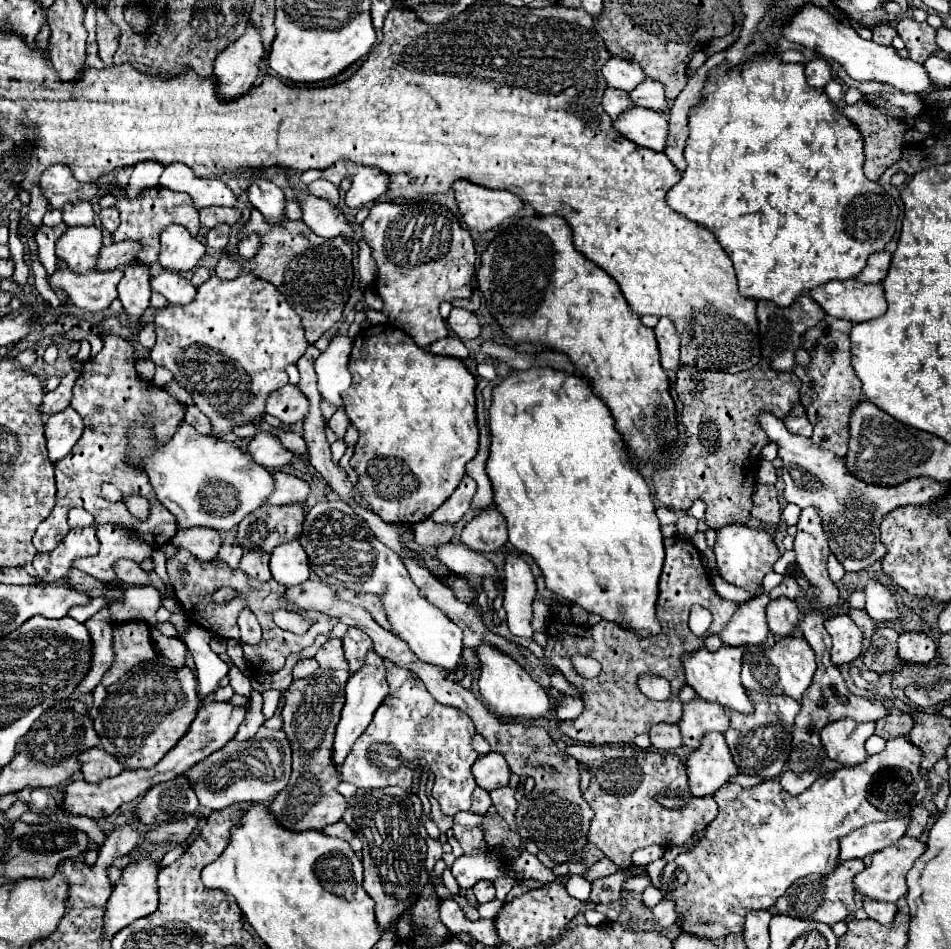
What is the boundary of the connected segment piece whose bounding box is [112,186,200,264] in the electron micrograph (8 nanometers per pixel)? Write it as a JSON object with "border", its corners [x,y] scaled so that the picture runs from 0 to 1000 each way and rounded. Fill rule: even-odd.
{"border":[[[122,196],[118,200],[118,204],[124,209],[122,219],[126,221],[126,238],[124,242],[118,247],[120,255],[128,255],[128,253],[145,253],[151,257],[151,261],[145,266],[143,274],[151,276],[151,278],[162,278],[166,274],[166,261],[168,261],[168,244],[179,238],[179,236],[189,236],[193,238],[202,249],[208,249],[210,244],[210,234],[208,234],[208,221],[202,217],[202,211],[198,204],[193,202],[183,202],[177,200],[172,196],[164,196],[164,198],[154,198],[151,202],[147,202],[141,211],[132,211],[130,209],[130,200],[126,196]]]}

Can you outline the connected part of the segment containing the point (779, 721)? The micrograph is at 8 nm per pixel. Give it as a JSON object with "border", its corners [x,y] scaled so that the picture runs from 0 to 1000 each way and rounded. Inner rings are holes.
{"border":[[[787,729],[787,733],[793,742],[793,752],[782,754],[778,750],[766,750],[770,765],[761,778],[768,786],[772,805],[780,816],[795,816],[810,822],[820,818],[824,805],[829,803],[833,786],[833,763],[841,750],[841,740],[829,733],[805,733],[797,729]]]}

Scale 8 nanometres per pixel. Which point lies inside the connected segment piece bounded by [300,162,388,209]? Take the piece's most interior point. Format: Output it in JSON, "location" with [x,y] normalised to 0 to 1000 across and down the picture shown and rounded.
{"location":[387,194]}

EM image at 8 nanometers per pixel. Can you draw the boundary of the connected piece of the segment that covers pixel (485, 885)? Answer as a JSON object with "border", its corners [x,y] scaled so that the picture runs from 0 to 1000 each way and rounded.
{"border":[[[505,927],[498,932],[498,944],[505,953],[513,950],[513,948],[519,948],[522,946],[522,938],[519,938],[519,932],[513,929],[513,927]]]}

